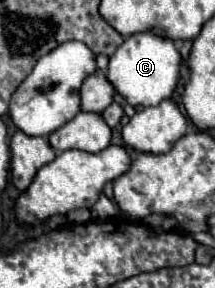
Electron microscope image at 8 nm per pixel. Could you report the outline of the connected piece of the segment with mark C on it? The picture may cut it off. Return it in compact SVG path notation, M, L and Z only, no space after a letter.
M151 31L129 35L115 51L107 67L107 79L133 107L159 105L161 101L169 99L177 87L179 75L181 75L181 53L175 49L175 43Z

